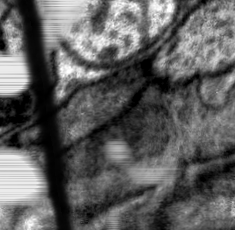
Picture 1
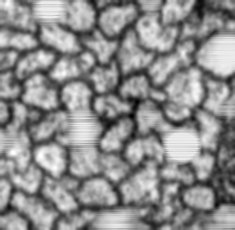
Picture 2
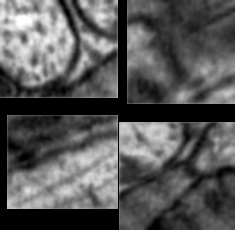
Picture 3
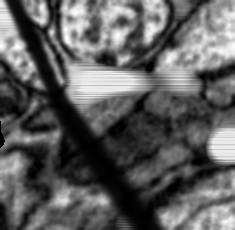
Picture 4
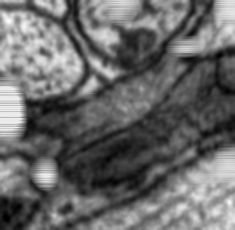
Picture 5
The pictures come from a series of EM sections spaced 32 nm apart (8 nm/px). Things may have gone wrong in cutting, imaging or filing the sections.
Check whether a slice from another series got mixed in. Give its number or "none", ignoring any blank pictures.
2

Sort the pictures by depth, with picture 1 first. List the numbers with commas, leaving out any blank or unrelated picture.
1, 4, 5, 3

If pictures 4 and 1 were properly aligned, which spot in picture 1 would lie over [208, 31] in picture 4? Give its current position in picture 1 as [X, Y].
[216, 24]

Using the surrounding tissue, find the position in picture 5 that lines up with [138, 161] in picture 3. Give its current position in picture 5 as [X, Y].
[139, 36]

